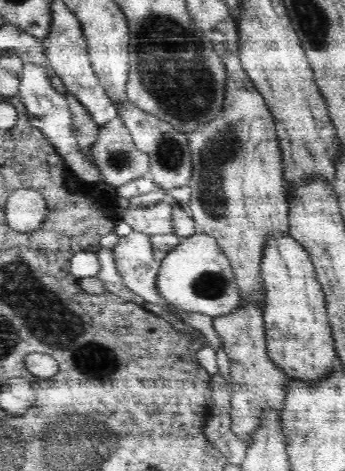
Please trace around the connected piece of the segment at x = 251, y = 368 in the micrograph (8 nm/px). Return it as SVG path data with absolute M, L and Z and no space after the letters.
M255 301L239 305L227 315L213 318L213 327L222 342L222 347L230 359L230 387L232 419L231 431L243 438L249 445L252 442L252 433L262 420L262 410L265 405L279 414L283 410L285 395L287 395L287 382L289 376L283 368L271 360L267 352L266 332L264 329L264 310Z

